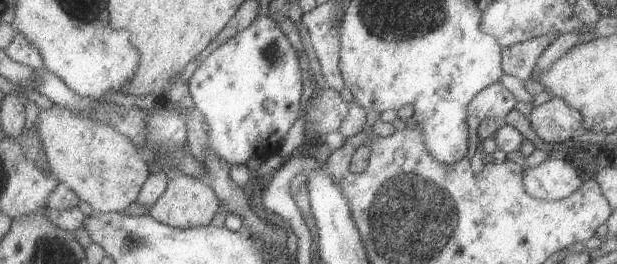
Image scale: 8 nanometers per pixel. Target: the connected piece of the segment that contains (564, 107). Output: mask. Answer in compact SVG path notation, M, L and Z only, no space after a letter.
M558 97L533 107L529 120L537 136L552 144L569 141L582 126L582 115Z

